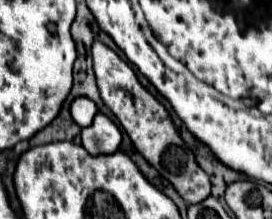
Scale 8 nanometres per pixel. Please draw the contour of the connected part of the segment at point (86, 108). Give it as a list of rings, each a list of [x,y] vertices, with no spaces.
[[[76,97],[72,107],[70,107],[70,113],[72,113],[72,119],[80,125],[80,127],[88,127],[88,123],[92,123],[94,115],[98,113],[98,107],[92,99],[88,97]]]

